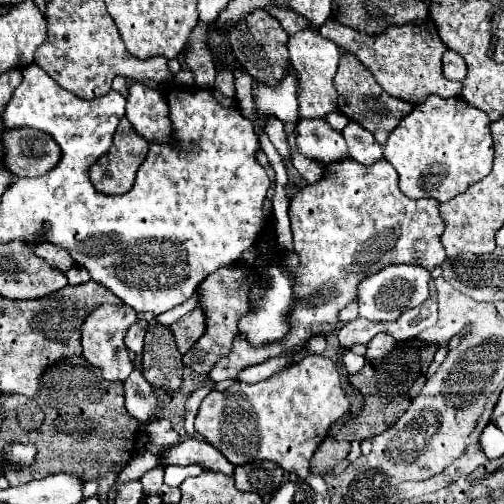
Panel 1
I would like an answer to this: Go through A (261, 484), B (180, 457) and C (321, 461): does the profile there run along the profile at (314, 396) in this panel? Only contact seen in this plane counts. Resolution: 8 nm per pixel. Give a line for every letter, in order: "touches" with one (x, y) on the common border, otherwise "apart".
A: touches (265, 459)
B: touches (219, 450)
C: touches (314, 453)

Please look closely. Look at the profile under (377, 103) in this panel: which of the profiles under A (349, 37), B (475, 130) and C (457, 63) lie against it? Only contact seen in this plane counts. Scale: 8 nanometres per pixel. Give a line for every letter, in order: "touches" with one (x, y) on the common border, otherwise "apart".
A: touches (376, 79)
B: touches (396, 126)
C: apart

